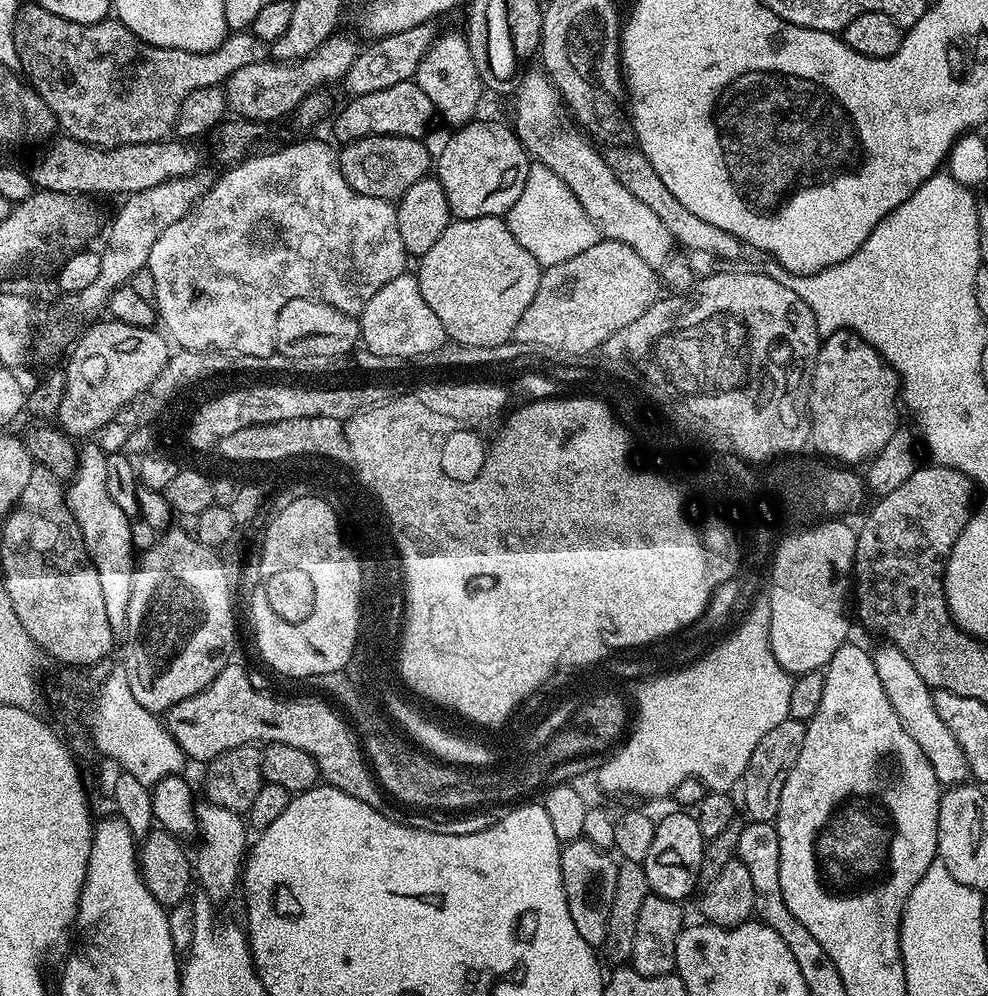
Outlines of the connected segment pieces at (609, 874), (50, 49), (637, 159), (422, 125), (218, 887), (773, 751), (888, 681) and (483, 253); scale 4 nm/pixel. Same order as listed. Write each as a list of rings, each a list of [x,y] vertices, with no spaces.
[[[588,839],[572,840],[560,849],[560,873],[562,886],[566,890],[568,903],[568,916],[574,918],[574,927],[586,942],[593,946],[602,946],[606,942],[606,929],[610,927],[610,909],[614,907],[614,890],[617,887],[618,868],[617,861],[612,861],[609,853],[603,848],[594,845]]]
[[[35,2],[25,3],[23,7],[21,7],[20,15],[16,18],[14,42],[16,43],[16,60],[18,64],[24,67],[25,73],[23,72],[23,75],[26,77],[27,83],[31,84],[32,87],[36,89],[36,93],[50,106],[52,113],[56,116],[57,125],[59,125],[67,135],[72,136],[76,140],[93,144],[99,148],[117,148],[123,144],[145,144],[146,142],[158,142],[159,140],[169,139],[169,137],[173,135],[176,127],[176,119],[178,118],[178,110],[182,106],[182,100],[186,98],[186,94],[190,94],[190,90],[198,90],[206,86],[223,85],[230,78],[230,74],[234,74],[236,70],[242,70],[242,66],[250,66],[250,62],[265,59],[266,56],[266,46],[264,43],[256,36],[253,36],[251,31],[248,30],[233,31],[228,39],[214,52],[187,52],[186,50],[178,50],[177,48],[144,46],[141,47],[140,61],[136,64],[136,81],[127,88],[126,85],[120,84],[120,72],[126,71],[128,63],[135,58],[138,41],[135,34],[132,33],[121,20],[109,18],[107,20],[100,20],[97,24],[70,22],[66,18],[58,18],[58,14],[50,14],[50,10],[46,10]]]
[[[620,146],[615,149],[614,167],[618,182],[622,182],[622,186],[626,186],[626,190],[630,190],[630,194],[634,194],[634,198],[646,202],[646,206],[650,206],[653,214],[658,214],[662,226],[666,226],[666,230],[670,230],[673,241],[679,247],[681,244],[682,247],[689,248],[689,250],[684,249],[689,253],[701,252],[704,256],[717,256],[720,260],[738,259],[740,251],[742,251],[740,240],[734,238],[734,234],[726,234],[726,230],[718,230],[718,226],[710,226],[710,222],[702,222],[702,218],[698,218],[698,214],[690,214],[690,210],[686,210],[686,206],[682,206],[682,202],[678,202],[678,198],[674,198],[674,194],[670,194],[670,190],[666,190],[662,178],[658,178],[658,174],[654,174],[654,166],[650,166],[650,162],[645,156],[635,147],[628,147]]]
[[[415,79],[398,82],[398,86],[386,86],[386,90],[374,90],[374,94],[351,97],[347,102],[349,104],[340,113],[335,113],[336,121],[335,116],[331,121],[332,132],[341,145],[352,144],[367,136],[405,136],[419,140],[434,121],[430,98],[422,94]]]
[[[211,802],[203,803],[197,803],[195,805],[200,849],[197,850],[196,856],[194,852],[194,880],[199,888],[201,886],[200,890],[203,892],[203,895],[207,896],[213,902],[219,902],[219,900],[226,899],[235,888],[237,891],[238,885],[241,883],[242,867],[250,847],[250,836],[248,840],[250,828],[241,813],[235,812],[234,810],[226,810],[226,806],[218,806]]]
[[[787,719],[783,720],[782,722],[778,722],[778,726],[773,726],[769,732],[762,737],[762,742],[758,742],[758,746],[754,746],[754,754],[750,754],[750,762],[746,766],[746,770],[744,771],[742,777],[742,789],[744,788],[744,804],[742,800],[742,808],[748,811],[747,819],[749,821],[757,820],[758,822],[772,822],[775,821],[776,815],[778,814],[778,806],[782,802],[782,786],[786,786],[786,778],[790,774],[790,770],[794,770],[794,762],[798,762],[798,754],[802,750],[802,742],[806,738],[806,724],[803,720],[794,720],[794,719]]]
[[[884,642],[881,645],[880,649],[872,652],[872,661],[878,679],[882,681],[882,690],[886,690],[886,698],[890,698],[894,714],[898,714],[898,722],[902,722],[906,734],[914,738],[918,750],[926,754],[926,762],[930,762],[930,770],[934,770],[941,786],[965,783],[969,779],[966,756],[958,742],[954,742],[950,730],[943,725],[942,718],[938,718],[938,710],[934,710],[933,689],[929,688],[926,682],[922,682],[918,670],[914,670],[906,654],[902,654],[893,644]]]
[[[487,216],[473,220],[453,219],[452,223],[446,226],[446,230],[442,230],[438,242],[434,242],[434,246],[430,246],[430,250],[426,250],[426,254],[419,257],[418,264],[420,264],[420,269],[415,269],[414,275],[418,286],[422,286],[422,298],[426,298],[430,310],[434,310],[434,314],[438,314],[448,335],[448,340],[466,346],[486,346],[487,348],[500,348],[504,346],[504,343],[512,340],[512,335],[519,320],[522,319],[522,314],[526,314],[526,306],[530,306],[534,294],[538,294],[538,282],[542,271],[542,265],[534,258],[534,254],[530,254],[530,250],[526,250],[526,246],[522,246],[522,242],[518,242],[518,238],[514,238],[514,234],[510,234],[507,219],[499,216]]]

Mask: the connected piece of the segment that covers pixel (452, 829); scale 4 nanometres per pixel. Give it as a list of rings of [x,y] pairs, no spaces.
[[[230,662],[224,667],[222,674],[218,674],[218,678],[214,678],[214,682],[206,686],[206,690],[178,702],[163,717],[165,728],[174,742],[178,742],[189,761],[207,762],[218,758],[218,754],[226,750],[234,750],[243,744],[255,745],[257,742],[289,744],[298,750],[308,748],[313,753],[313,758],[320,760],[317,773],[323,783],[366,802],[394,822],[418,830],[430,830],[434,834],[474,834],[491,826],[490,819],[485,816],[440,825],[433,821],[427,811],[394,806],[383,791],[372,786],[364,765],[360,763],[355,744],[352,744],[351,737],[348,736],[347,728],[336,716],[328,712],[327,708],[320,707],[320,704],[287,704],[279,695],[267,696],[266,693],[259,692],[252,685],[247,670],[236,663]]]

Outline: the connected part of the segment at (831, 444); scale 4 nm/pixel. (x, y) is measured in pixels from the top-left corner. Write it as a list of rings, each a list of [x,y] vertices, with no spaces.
[[[848,328],[838,330],[834,334],[823,337],[820,349],[816,355],[816,365],[812,367],[812,392],[808,395],[808,415],[812,421],[812,435],[810,437],[811,447],[816,447],[821,457],[827,458],[829,461],[835,462],[840,466],[857,466],[863,465],[865,462],[877,456],[882,450],[882,446],[886,446],[886,442],[890,442],[890,438],[898,430],[896,424],[900,420],[900,412],[902,400],[902,389],[900,387],[900,375],[886,363],[886,361],[872,349],[867,342],[856,332],[851,332]]]

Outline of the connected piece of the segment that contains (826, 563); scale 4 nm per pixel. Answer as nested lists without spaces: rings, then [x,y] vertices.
[[[829,518],[813,523],[811,526],[804,526],[801,532],[796,532],[793,536],[788,536],[784,541],[775,545],[774,551],[770,556],[770,567],[772,566],[772,589],[768,592],[766,603],[770,614],[770,650],[778,662],[790,674],[801,672],[819,672],[827,668],[830,658],[834,658],[834,650],[842,646],[848,639],[848,604],[850,608],[850,585],[854,580],[854,569],[856,566],[856,533],[855,527],[851,528],[840,518]]]

